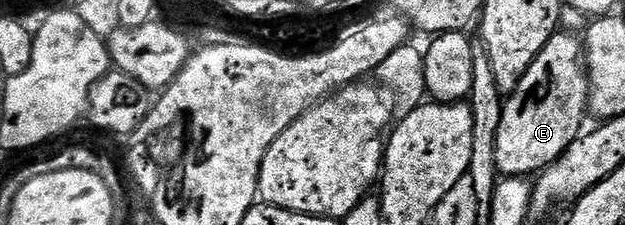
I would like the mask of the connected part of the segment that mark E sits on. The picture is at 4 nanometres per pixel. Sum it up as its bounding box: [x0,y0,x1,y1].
[494,30,589,177]

